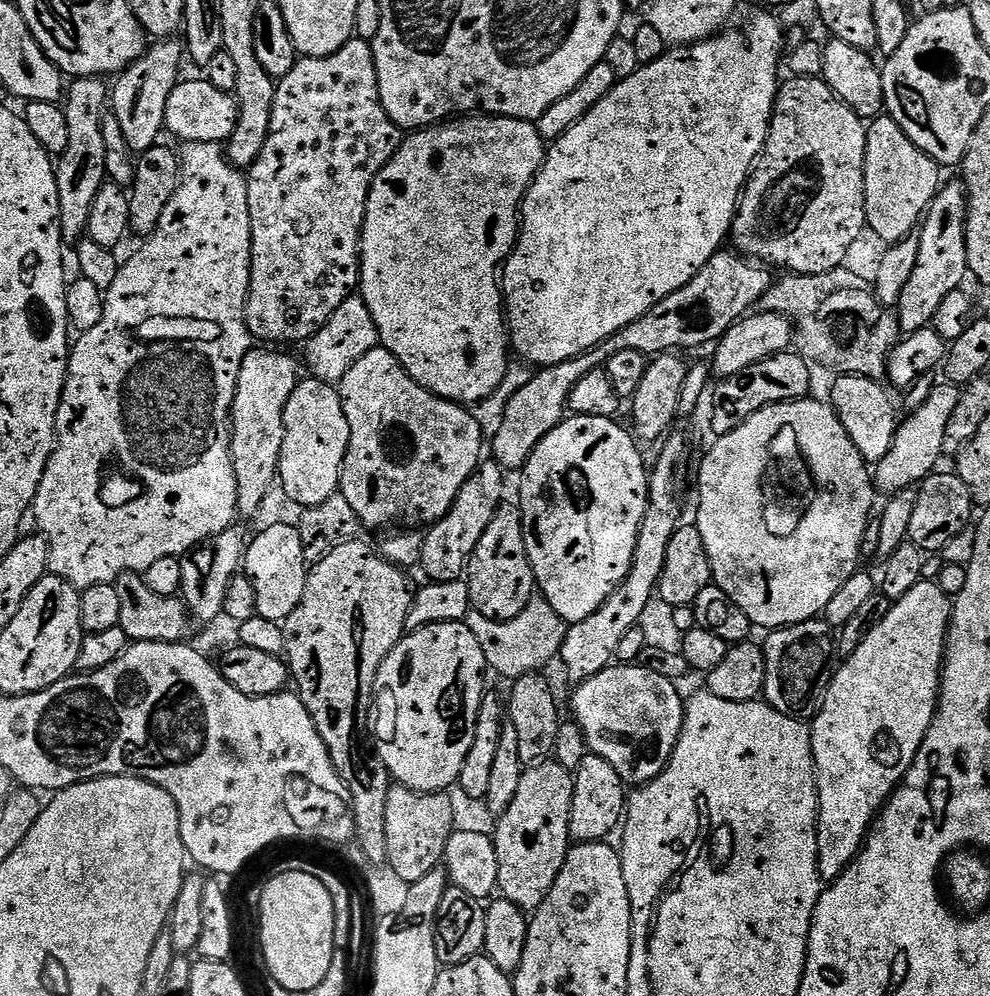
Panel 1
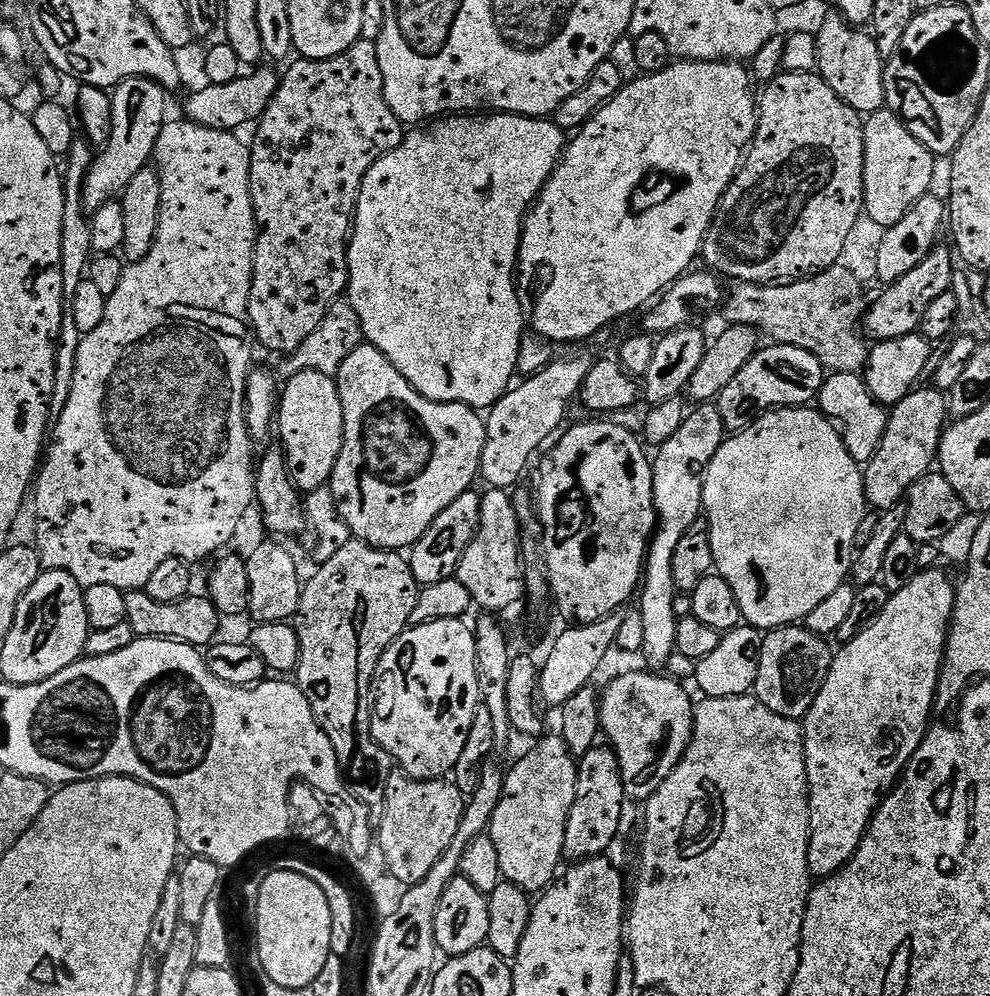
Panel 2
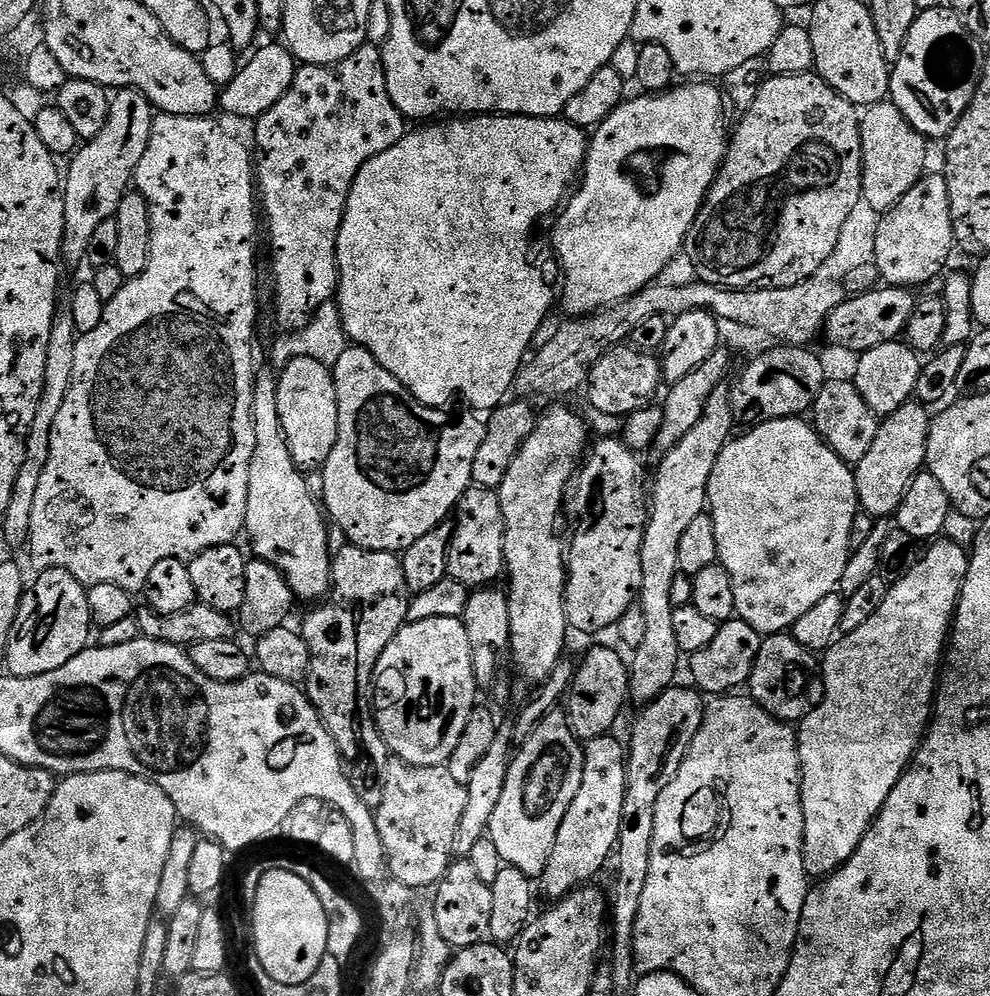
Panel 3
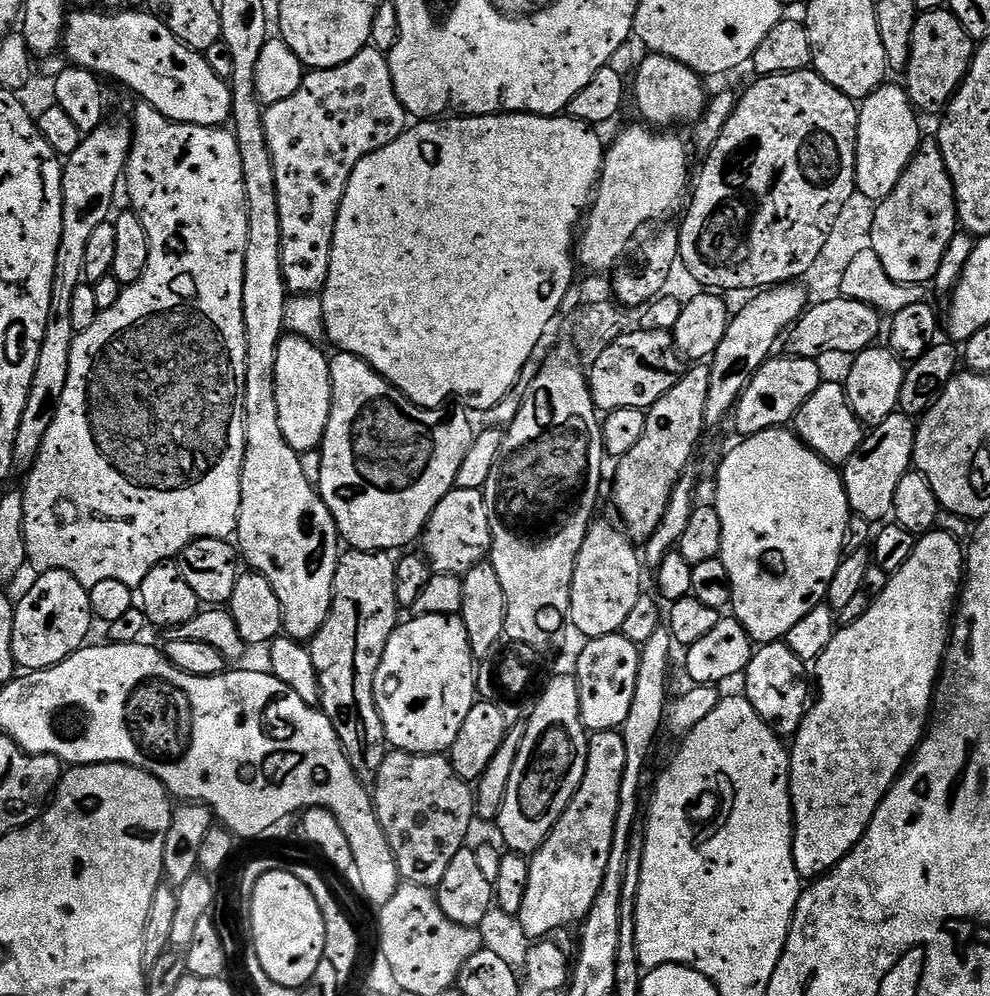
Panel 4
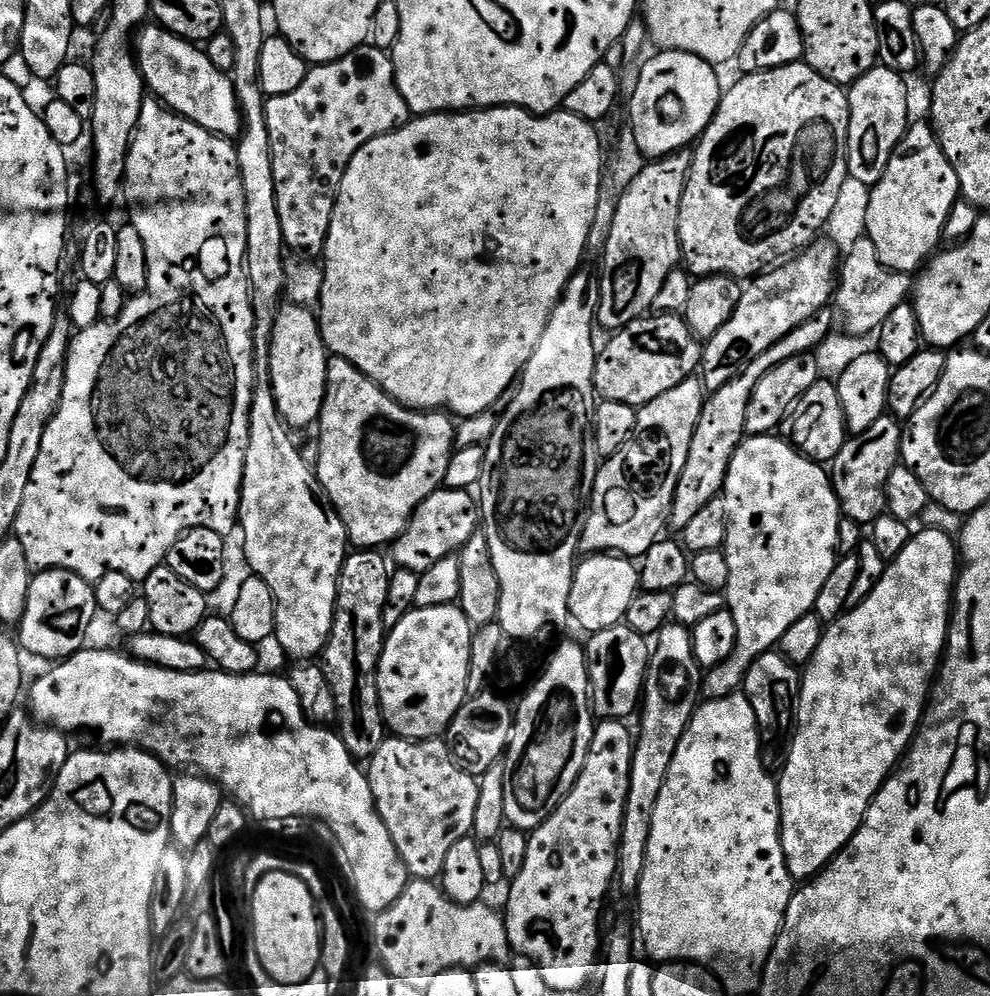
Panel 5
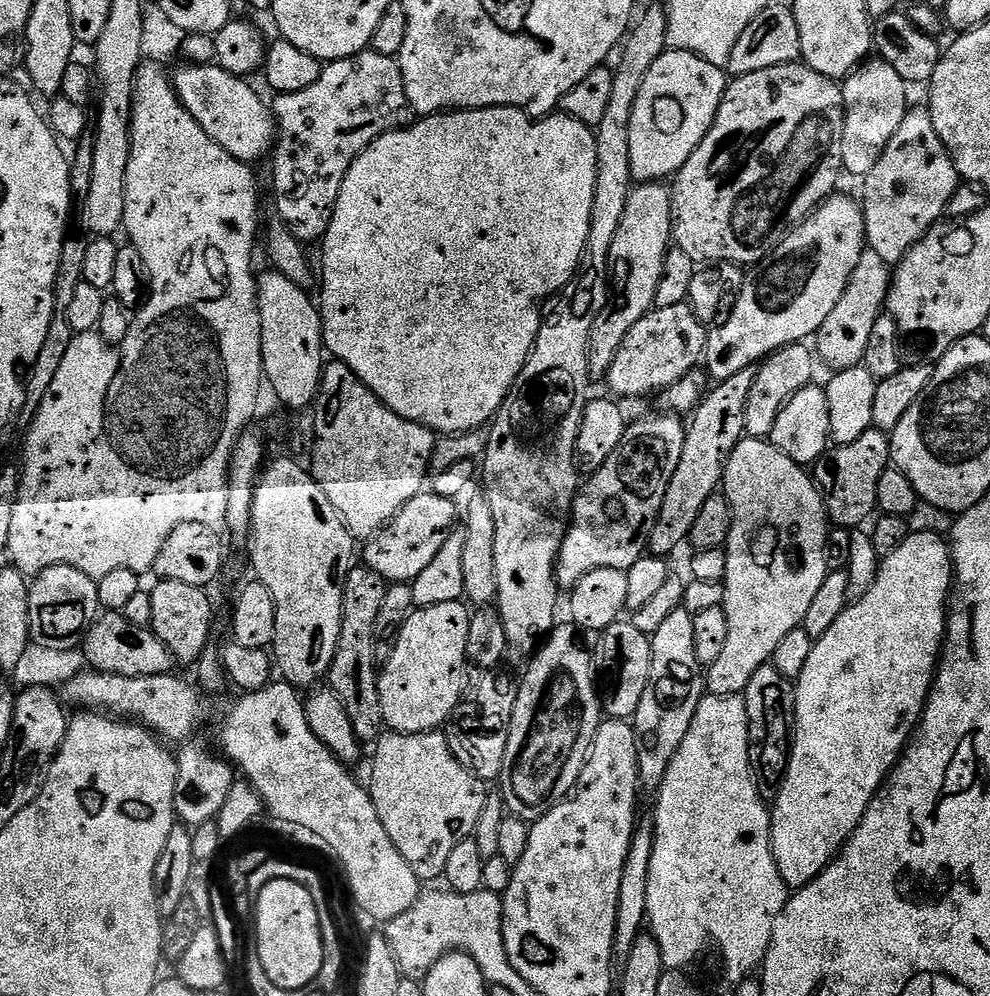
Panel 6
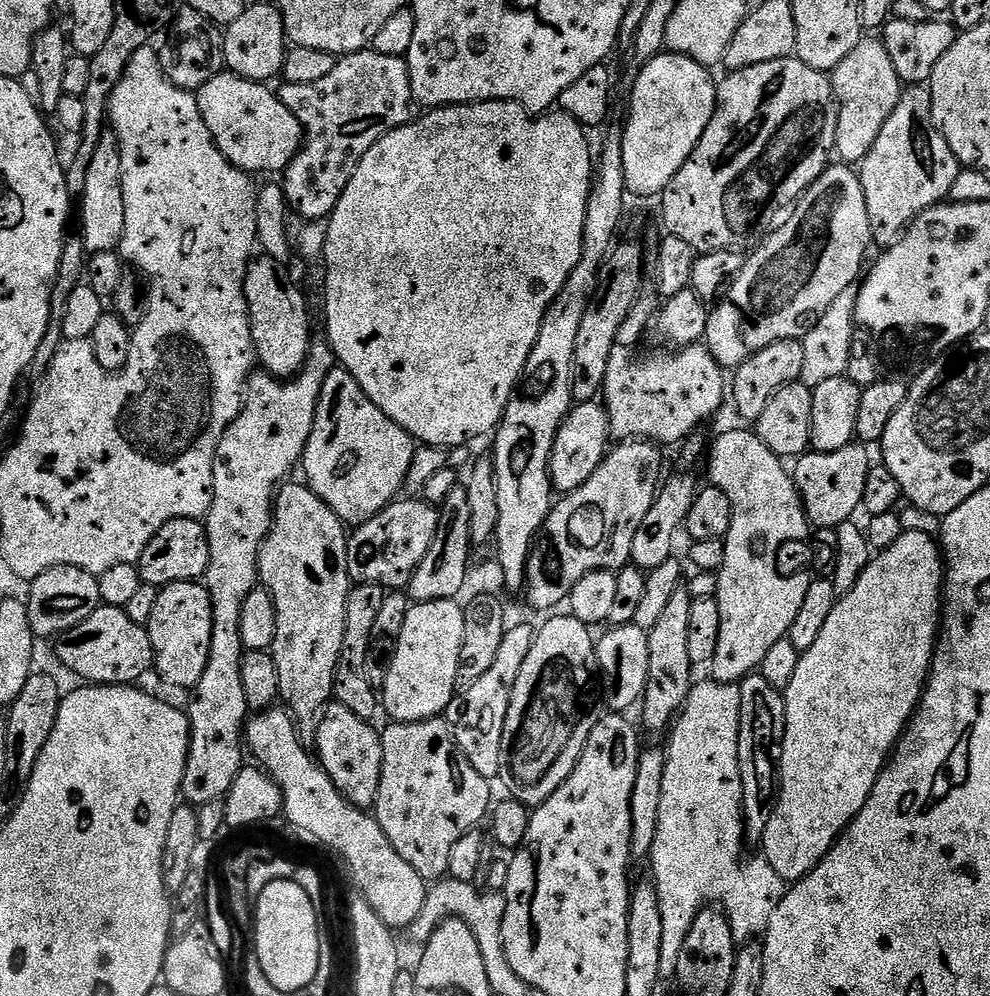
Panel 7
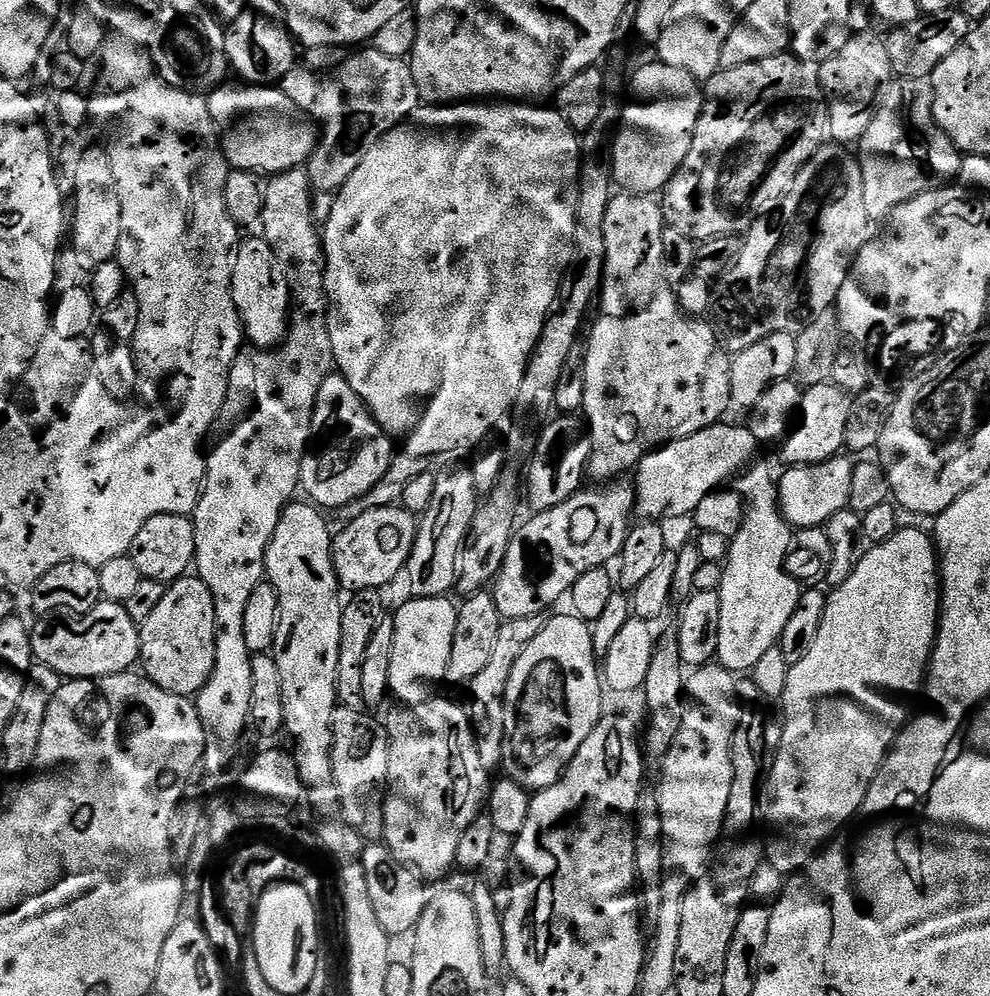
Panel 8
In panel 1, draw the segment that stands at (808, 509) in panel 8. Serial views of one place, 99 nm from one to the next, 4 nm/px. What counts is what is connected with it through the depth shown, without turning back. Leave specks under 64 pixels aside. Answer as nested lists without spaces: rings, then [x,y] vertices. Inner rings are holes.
[[[951,382],[937,383],[926,402],[923,402],[922,406],[918,406],[917,409],[909,411],[905,415],[905,420],[903,417],[899,421],[896,433],[894,434],[894,446],[890,446],[890,451],[886,453],[886,458],[882,458],[874,466],[874,484],[879,491],[881,488],[884,494],[895,494],[907,488],[915,489],[926,477],[937,471],[939,464],[936,463],[942,460],[944,456],[946,426],[950,423],[950,414],[954,414],[954,406],[958,406],[960,394],[961,389]]]

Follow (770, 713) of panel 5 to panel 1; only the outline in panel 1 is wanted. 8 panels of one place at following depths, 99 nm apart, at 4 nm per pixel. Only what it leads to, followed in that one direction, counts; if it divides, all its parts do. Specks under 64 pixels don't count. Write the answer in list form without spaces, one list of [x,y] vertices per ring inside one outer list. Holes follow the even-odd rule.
[[[817,618],[769,631],[767,636],[768,641],[762,644],[766,658],[763,699],[774,710],[790,718],[805,722],[815,720],[820,713],[820,704],[824,700],[828,683],[832,681],[832,652],[834,656],[838,648],[834,629],[827,620]]]

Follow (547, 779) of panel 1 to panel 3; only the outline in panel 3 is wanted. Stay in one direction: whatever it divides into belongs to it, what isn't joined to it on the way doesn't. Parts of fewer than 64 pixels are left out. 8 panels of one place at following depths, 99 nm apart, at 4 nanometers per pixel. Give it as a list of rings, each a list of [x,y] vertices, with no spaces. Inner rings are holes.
[[[553,710],[538,722],[536,729],[515,749],[508,765],[502,798],[488,824],[487,839],[494,842],[505,865],[522,870],[522,874],[539,878],[550,862],[550,850],[558,838],[558,826],[578,786],[582,786],[584,749],[568,724],[563,711]]]

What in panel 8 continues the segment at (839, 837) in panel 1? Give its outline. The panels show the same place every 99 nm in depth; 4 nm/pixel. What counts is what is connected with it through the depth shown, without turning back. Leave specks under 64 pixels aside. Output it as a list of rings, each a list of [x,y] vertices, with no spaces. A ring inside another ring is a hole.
[[[902,528],[890,538],[886,538],[886,542],[871,545],[861,555],[850,578],[846,578],[846,582],[842,582],[837,588],[831,589],[827,593],[827,598],[826,610],[822,614],[818,634],[814,634],[814,643],[797,664],[789,667],[786,690],[782,697],[784,720],[782,716],[780,743],[775,745],[774,759],[770,764],[772,805],[769,808],[767,805],[766,820],[767,823],[768,820],[772,823],[772,837],[769,835],[766,840],[766,860],[774,866],[775,870],[783,874],[803,872],[812,857],[820,851],[822,845],[831,841],[832,837],[837,835],[860,811],[862,802],[866,798],[866,790],[870,790],[870,782],[874,782],[878,770],[884,765],[884,759],[892,751],[892,745],[895,744],[897,736],[910,719],[908,707],[911,706],[912,699],[919,692],[921,695],[925,687],[928,661],[932,659],[932,647],[936,644],[936,630],[940,623],[940,569],[933,537],[922,530]]]

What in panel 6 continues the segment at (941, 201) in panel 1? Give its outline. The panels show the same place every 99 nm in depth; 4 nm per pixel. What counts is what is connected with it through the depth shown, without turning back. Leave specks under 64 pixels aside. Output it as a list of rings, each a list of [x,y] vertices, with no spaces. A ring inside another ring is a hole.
[[[756,368],[738,370],[734,378],[726,378],[709,391],[697,408],[691,413],[686,424],[682,458],[678,458],[678,470],[674,470],[674,478],[670,478],[670,486],[666,486],[666,498],[662,502],[662,510],[654,522],[654,530],[650,530],[647,551],[653,556],[671,557],[671,552],[680,548],[680,543],[688,540],[690,530],[698,519],[702,506],[712,496],[717,495],[724,479],[724,466],[737,444],[745,439],[744,407],[746,398],[750,396],[750,386],[754,384]]]

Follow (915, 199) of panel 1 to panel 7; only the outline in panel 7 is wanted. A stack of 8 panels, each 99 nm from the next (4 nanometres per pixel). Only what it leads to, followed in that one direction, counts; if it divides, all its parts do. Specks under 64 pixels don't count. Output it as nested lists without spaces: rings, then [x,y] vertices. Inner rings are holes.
[[[861,38],[858,46],[854,46],[854,50],[850,50],[850,54],[846,54],[846,58],[842,58],[842,62],[838,62],[838,66],[832,69],[830,79],[836,95],[836,105],[840,107],[835,155],[843,163],[856,166],[866,158],[866,154],[870,154],[870,146],[874,146],[878,134],[882,134],[886,118],[894,114],[902,82],[898,78],[898,70],[894,70],[894,62],[890,62],[890,54],[886,54],[883,39],[880,38]]]

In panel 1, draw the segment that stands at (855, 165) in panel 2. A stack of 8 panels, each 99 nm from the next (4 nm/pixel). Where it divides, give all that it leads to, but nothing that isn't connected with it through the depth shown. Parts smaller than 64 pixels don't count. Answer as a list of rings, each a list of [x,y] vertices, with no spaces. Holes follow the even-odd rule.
[[[792,76],[785,79],[780,85],[780,91],[776,93],[776,105],[772,111],[772,125],[768,131],[768,140],[764,144],[764,151],[760,153],[760,159],[754,165],[754,171],[748,177],[748,183],[740,197],[740,207],[736,210],[736,217],[732,223],[730,244],[739,255],[751,258],[773,269],[784,268],[789,273],[798,276],[813,276],[814,274],[826,274],[830,270],[841,267],[846,258],[846,250],[862,234],[867,225],[866,210],[864,209],[864,163],[866,162],[866,142],[868,130],[865,121],[846,102],[842,102],[830,90],[830,86],[823,78],[814,76]]]

